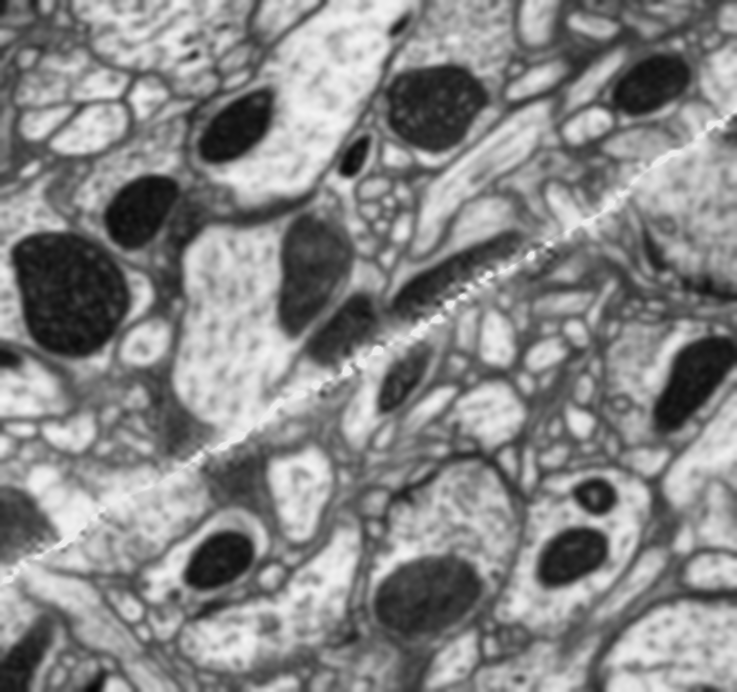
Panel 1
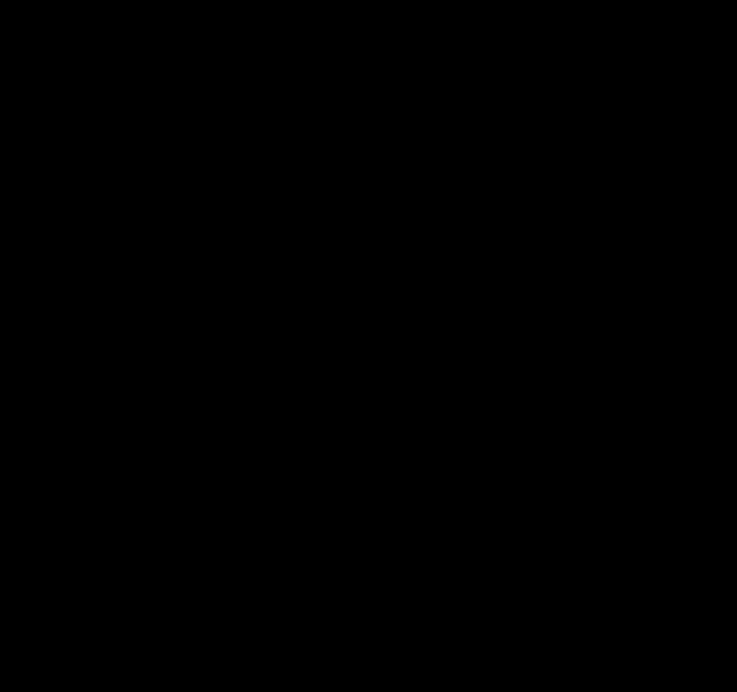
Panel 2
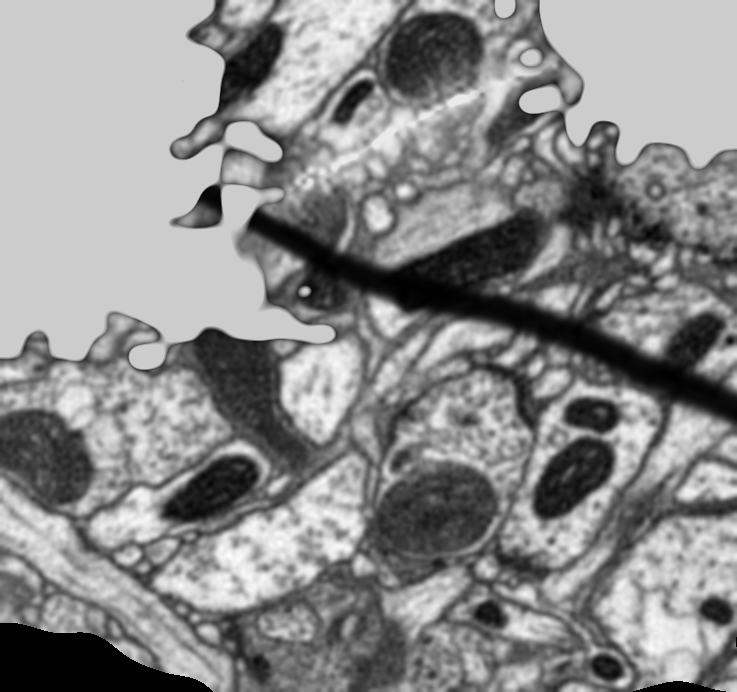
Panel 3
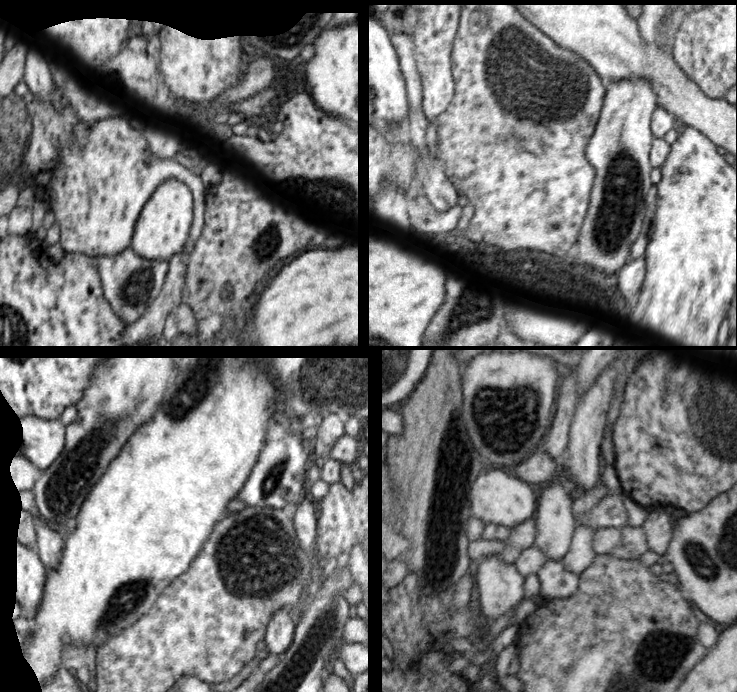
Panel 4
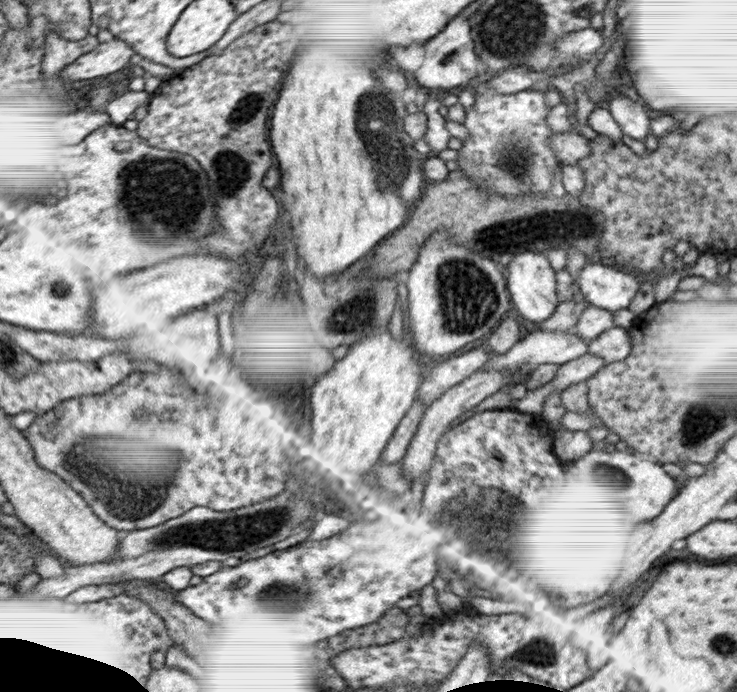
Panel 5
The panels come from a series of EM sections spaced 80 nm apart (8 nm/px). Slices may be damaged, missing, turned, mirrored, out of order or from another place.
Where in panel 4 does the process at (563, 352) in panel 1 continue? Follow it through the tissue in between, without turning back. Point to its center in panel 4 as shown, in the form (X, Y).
(556, 524)

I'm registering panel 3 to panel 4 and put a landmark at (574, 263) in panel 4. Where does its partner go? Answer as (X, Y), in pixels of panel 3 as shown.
(248, 439)

